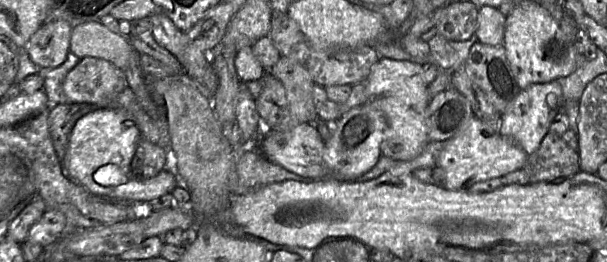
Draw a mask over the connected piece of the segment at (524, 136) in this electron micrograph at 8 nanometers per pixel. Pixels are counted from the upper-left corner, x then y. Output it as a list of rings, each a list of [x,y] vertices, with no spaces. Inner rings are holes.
[[[557,80],[531,84],[520,90],[513,103],[503,113],[500,134],[517,143],[527,155],[530,155],[539,147],[549,132],[551,122],[562,110],[563,104],[562,88]]]

